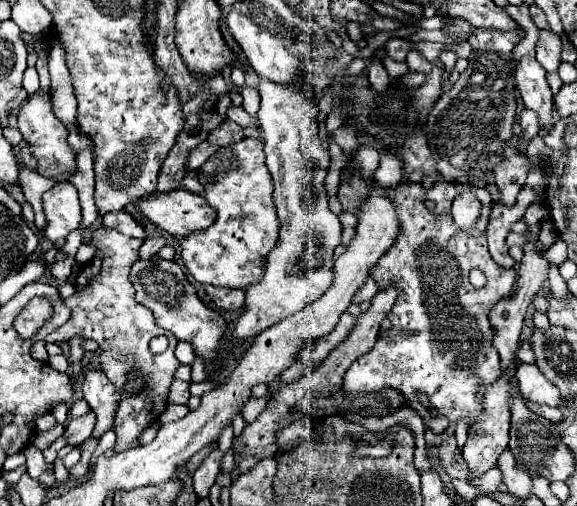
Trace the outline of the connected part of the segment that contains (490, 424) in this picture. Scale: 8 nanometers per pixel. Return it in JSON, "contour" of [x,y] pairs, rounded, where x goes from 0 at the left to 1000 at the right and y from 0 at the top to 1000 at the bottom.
{"contour":[[[893,725],[882,729],[879,737],[872,737],[865,753],[851,757],[851,765],[842,767],[837,820],[830,820],[830,828],[813,844],[813,864],[809,864],[809,875],[802,879],[802,907],[823,943],[841,939],[851,923],[858,923],[865,895],[872,895],[879,887],[882,840],[886,840],[886,816],[882,816],[882,785],[886,785],[882,773],[886,773],[886,765],[879,761],[879,749],[889,741],[893,741]]]}

